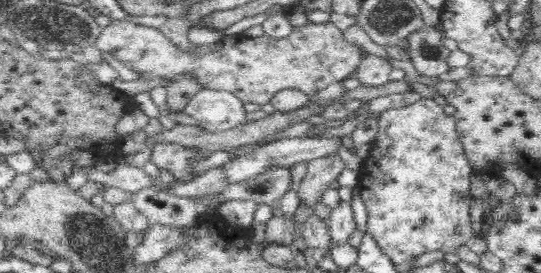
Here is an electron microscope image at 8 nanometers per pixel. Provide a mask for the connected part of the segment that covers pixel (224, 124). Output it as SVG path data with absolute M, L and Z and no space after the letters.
M201 89L185 107L184 113L190 115L202 130L208 132L225 131L240 124L247 123L248 116L244 110L245 103L234 94L226 90L207 90Z

